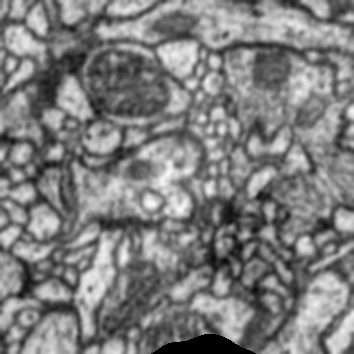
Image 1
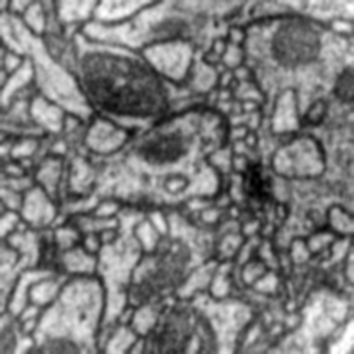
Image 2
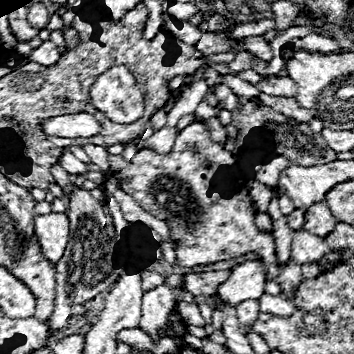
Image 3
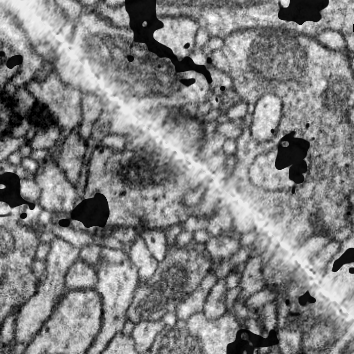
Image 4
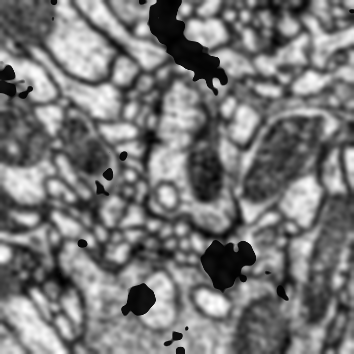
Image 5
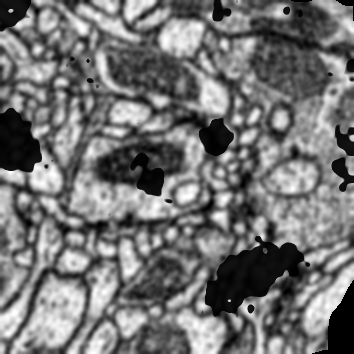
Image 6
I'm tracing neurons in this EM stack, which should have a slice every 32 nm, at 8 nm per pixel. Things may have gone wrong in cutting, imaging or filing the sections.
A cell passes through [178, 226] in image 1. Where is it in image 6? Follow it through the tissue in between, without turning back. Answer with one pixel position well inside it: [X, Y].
[198, 220]

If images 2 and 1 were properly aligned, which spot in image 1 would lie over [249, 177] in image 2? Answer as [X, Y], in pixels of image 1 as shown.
[220, 206]

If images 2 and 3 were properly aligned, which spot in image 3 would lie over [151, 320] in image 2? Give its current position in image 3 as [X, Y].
[343, 135]

